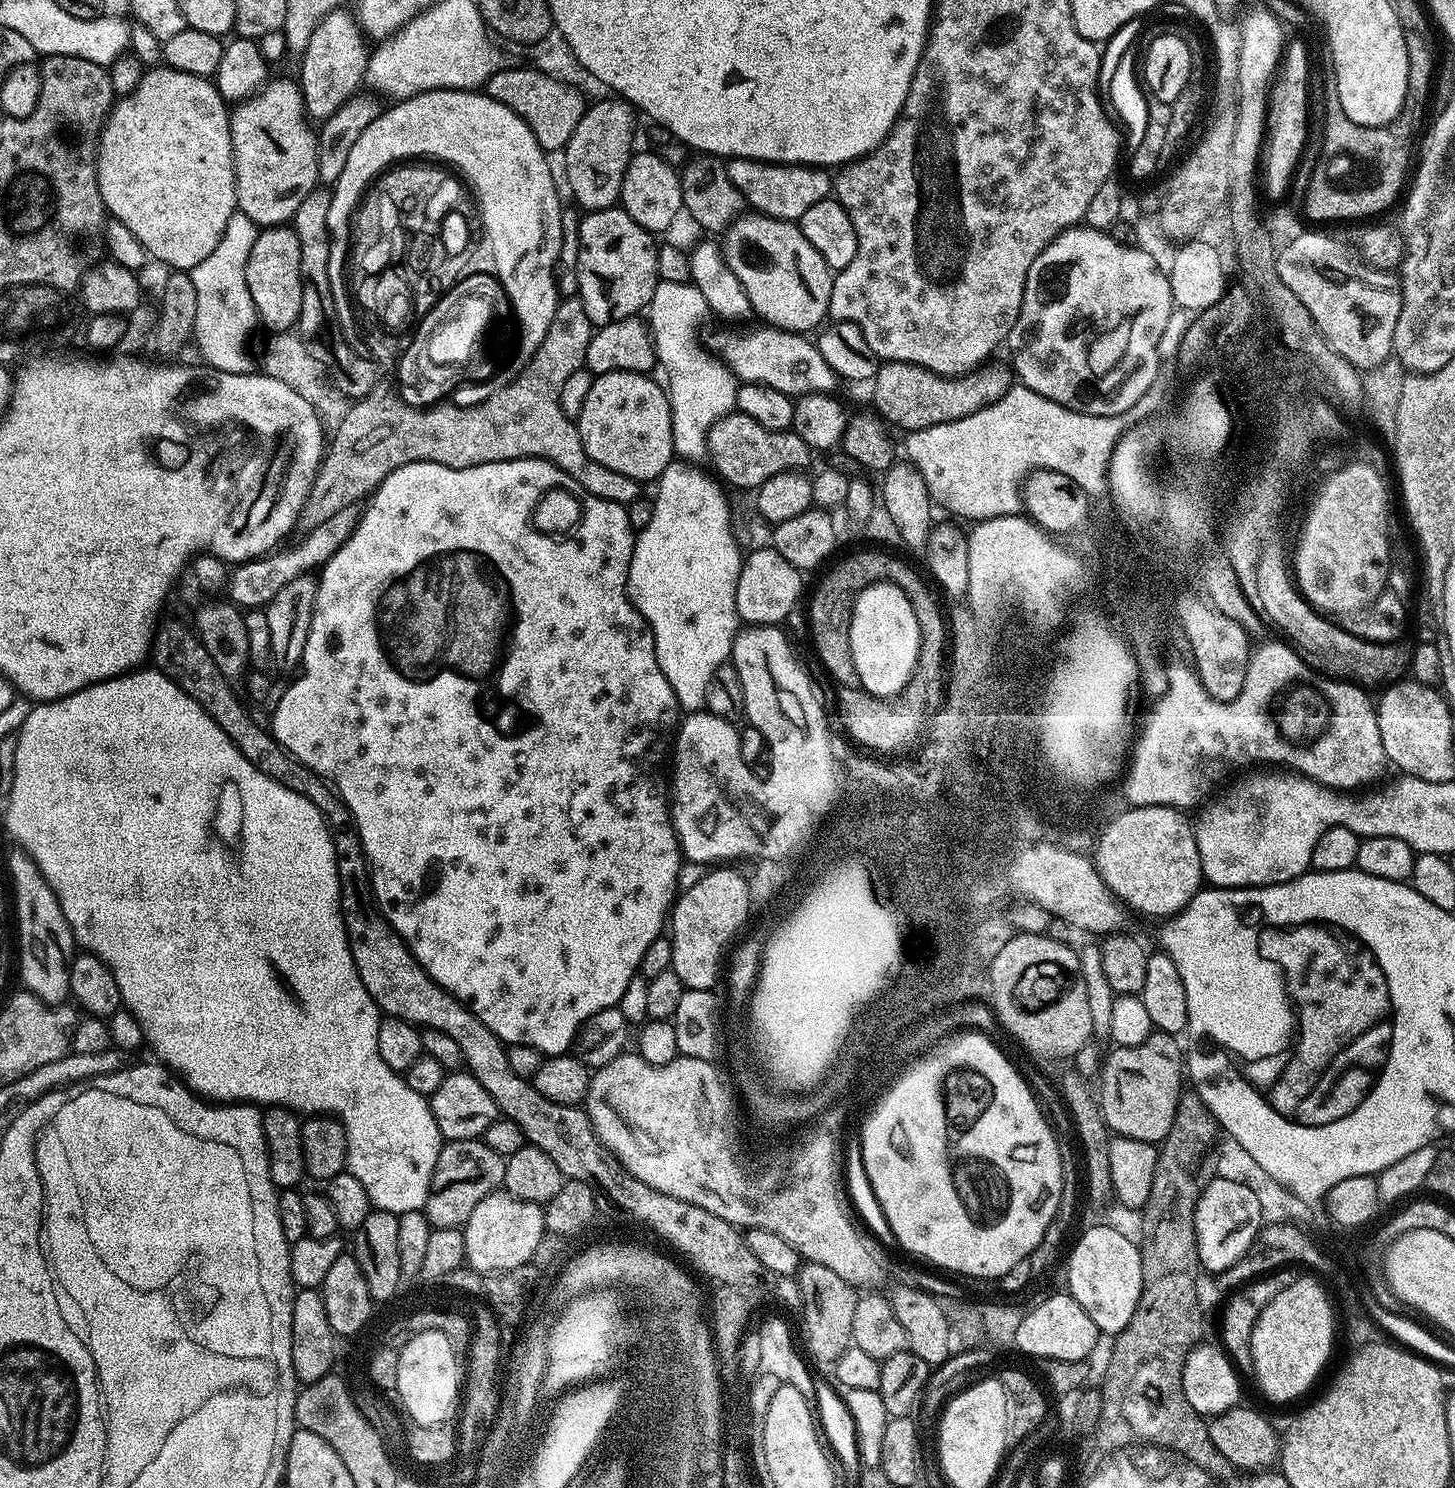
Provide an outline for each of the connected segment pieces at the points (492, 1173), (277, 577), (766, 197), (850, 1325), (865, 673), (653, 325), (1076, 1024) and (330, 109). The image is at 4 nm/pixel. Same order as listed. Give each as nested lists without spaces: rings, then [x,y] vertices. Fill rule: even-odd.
[[[483,1139],[449,1140],[438,1154],[423,1211],[433,1228],[460,1228],[474,1214],[474,1206],[503,1185],[505,1157],[494,1154]]]
[[[357,505],[342,506],[342,510],[338,510],[338,514],[326,518],[326,522],[314,526],[314,530],[310,530],[303,537],[304,541],[290,549],[289,552],[276,550],[255,560],[245,560],[237,563],[230,572],[230,579],[226,589],[227,595],[232,595],[233,597],[229,597],[241,609],[263,609],[278,594],[278,590],[286,582],[291,582],[294,578],[298,578],[299,575],[311,573],[327,564],[329,558],[350,538],[350,534],[356,529],[356,524],[359,522],[361,515],[361,509]]]
[[[732,158],[726,164],[730,182],[744,195],[749,209],[761,212],[763,216],[773,216],[779,220],[798,222],[814,202],[829,199],[834,188],[834,180],[827,176],[820,166],[807,164],[770,164],[762,160],[741,160]]]
[[[805,1263],[798,1273],[798,1283],[802,1294],[802,1313],[804,1312],[804,1344],[822,1367],[831,1369],[842,1358],[842,1354],[853,1347],[857,1289],[839,1274],[834,1274],[834,1270],[821,1264]]]
[[[881,582],[859,592],[852,607],[850,654],[865,692],[882,697],[898,694],[912,674],[920,644],[918,620],[910,598],[898,585]]]
[[[660,280],[646,309],[646,323],[652,333],[652,345],[656,348],[656,363],[659,371],[664,371],[664,376],[668,379],[666,391],[672,415],[673,453],[685,461],[700,462],[700,459],[703,461],[706,456],[708,431],[712,429],[714,422],[718,422],[736,408],[738,381],[715,351],[707,352],[704,349],[704,344],[700,341],[700,327],[704,324],[704,318],[709,317],[708,303],[694,286],[689,287],[688,290],[688,294],[684,294],[685,285]]]
[[[1023,932],[1012,936],[1010,942],[1002,946],[996,965],[987,969],[986,983],[992,987],[990,1008],[999,1027],[1004,1027],[1026,1051],[1048,1060],[1067,1061],[1093,1039],[1090,1010],[1082,1008],[1080,1012],[1080,1008],[1060,1008],[1060,947],[1063,942],[1052,934],[1039,936],[1036,932]]]
[[[337,10],[326,14],[326,18],[318,22],[314,34],[310,34],[306,50],[302,53],[301,60],[304,61],[300,64],[300,76],[298,75],[300,91],[304,94],[304,111],[313,121],[323,122],[327,116],[334,114],[334,110],[338,110],[338,106],[342,106],[351,96],[361,91],[365,83],[364,75],[368,69],[369,55],[369,41],[364,35],[364,29],[360,27],[359,19],[353,13],[351,16],[348,10]]]

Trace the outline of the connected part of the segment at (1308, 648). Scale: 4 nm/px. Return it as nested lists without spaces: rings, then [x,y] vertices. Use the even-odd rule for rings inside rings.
[[[1276,564],[1276,568],[1262,565],[1255,571],[1254,578],[1259,583],[1265,608],[1275,617],[1276,628],[1292,640],[1296,651],[1304,657],[1309,668],[1333,680],[1359,684],[1365,690],[1383,689],[1409,675],[1412,654],[1407,647],[1403,648],[1403,643],[1375,644],[1363,640],[1350,634],[1333,619],[1321,615],[1300,593],[1290,568],[1280,568],[1280,564]]]

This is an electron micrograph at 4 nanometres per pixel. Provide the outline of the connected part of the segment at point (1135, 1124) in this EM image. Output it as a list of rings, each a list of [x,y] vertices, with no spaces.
[[[1153,1030],[1146,1042],[1138,1042],[1138,1046],[1125,1048],[1113,1047],[1112,1053],[1103,1057],[1098,1077],[1098,1103],[1110,1133],[1155,1145],[1159,1145],[1166,1138],[1166,1134],[1170,1134],[1170,1126],[1174,1126],[1174,1114],[1180,1105],[1180,1087],[1186,1084],[1186,1052],[1176,1040],[1179,1039],[1171,1032]]]

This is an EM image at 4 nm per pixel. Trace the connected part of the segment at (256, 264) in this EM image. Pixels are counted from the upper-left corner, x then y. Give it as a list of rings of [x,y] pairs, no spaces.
[[[268,226],[257,231],[254,247],[246,262],[246,286],[250,286],[250,298],[256,307],[259,323],[268,327],[269,333],[286,332],[297,327],[302,310],[302,250],[298,246],[298,234],[291,226]]]

